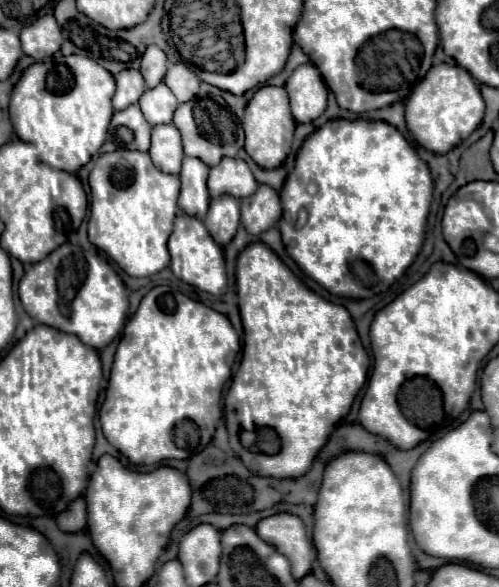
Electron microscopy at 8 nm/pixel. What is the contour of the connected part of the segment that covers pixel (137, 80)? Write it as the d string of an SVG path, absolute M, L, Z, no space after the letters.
M137 69L121 71L119 75L115 75L115 83L117 83L117 93L113 97L115 111L121 111L121 109L137 103L145 91L143 75Z

